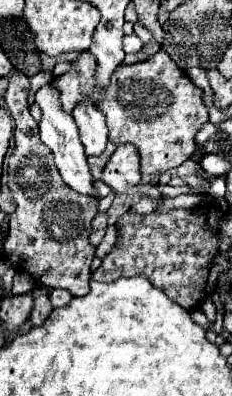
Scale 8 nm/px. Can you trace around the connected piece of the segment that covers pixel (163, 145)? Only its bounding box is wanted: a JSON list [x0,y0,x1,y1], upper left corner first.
[53,51,207,175]

